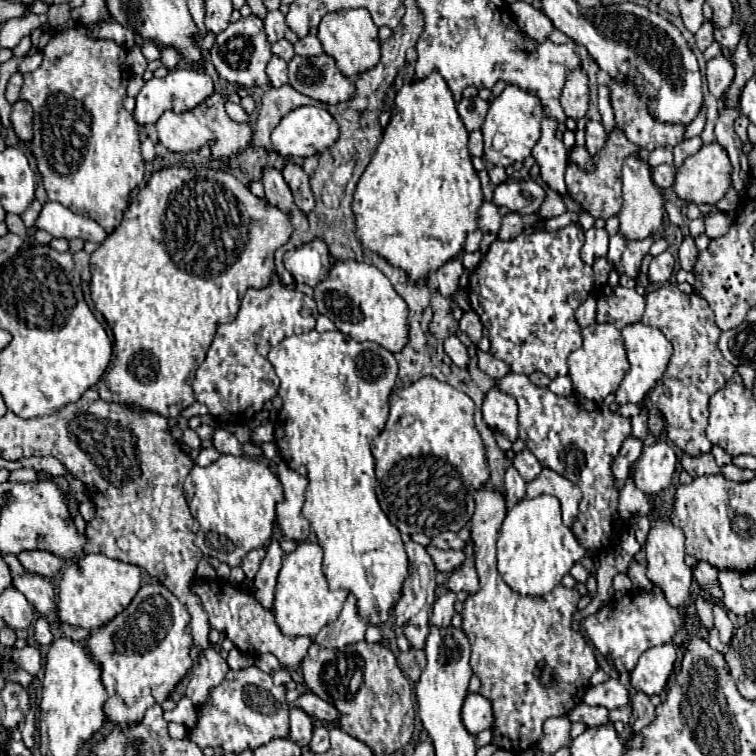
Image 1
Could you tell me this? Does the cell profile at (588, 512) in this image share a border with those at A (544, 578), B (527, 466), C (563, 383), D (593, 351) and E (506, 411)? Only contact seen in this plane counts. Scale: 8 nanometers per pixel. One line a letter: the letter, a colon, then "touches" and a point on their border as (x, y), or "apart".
A: touches (578, 542)
B: touches (535, 456)
C: touches (558, 394)
D: touches (586, 398)
E: touches (516, 403)

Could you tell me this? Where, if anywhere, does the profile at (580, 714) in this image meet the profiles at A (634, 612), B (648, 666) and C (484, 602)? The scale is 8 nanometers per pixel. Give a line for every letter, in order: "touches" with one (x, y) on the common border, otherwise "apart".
A: apart
B: apart
C: touches (574, 706)

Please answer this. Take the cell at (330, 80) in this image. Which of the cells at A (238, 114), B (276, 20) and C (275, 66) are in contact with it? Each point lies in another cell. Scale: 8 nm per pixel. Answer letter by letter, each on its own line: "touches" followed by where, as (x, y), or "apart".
A: apart
B: apart
C: touches (287, 73)

